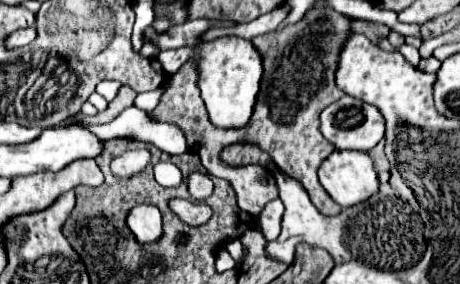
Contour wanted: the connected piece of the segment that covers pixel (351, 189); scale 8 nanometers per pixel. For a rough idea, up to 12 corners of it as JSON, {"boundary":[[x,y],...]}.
{"boundary":[[334,150],[318,180],[348,208],[378,192],[366,152]]}

